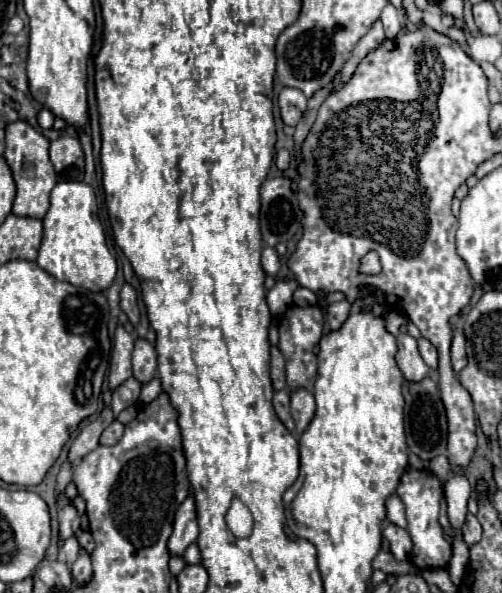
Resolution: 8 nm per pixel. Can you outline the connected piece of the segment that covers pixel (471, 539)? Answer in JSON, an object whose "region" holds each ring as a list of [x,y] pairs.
{"region":[[[471,513],[467,515],[467,519],[465,519],[463,527],[461,527],[461,537],[467,543],[467,547],[473,547],[473,545],[477,545],[481,541],[481,523],[477,521],[475,515],[471,515]]]}

